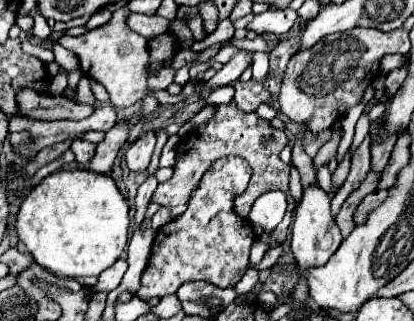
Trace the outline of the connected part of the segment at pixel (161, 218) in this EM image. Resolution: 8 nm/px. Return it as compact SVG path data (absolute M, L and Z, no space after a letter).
M161 206L161 208L154 214L151 219L151 227L158 231L163 225L171 221L171 211L167 207Z

